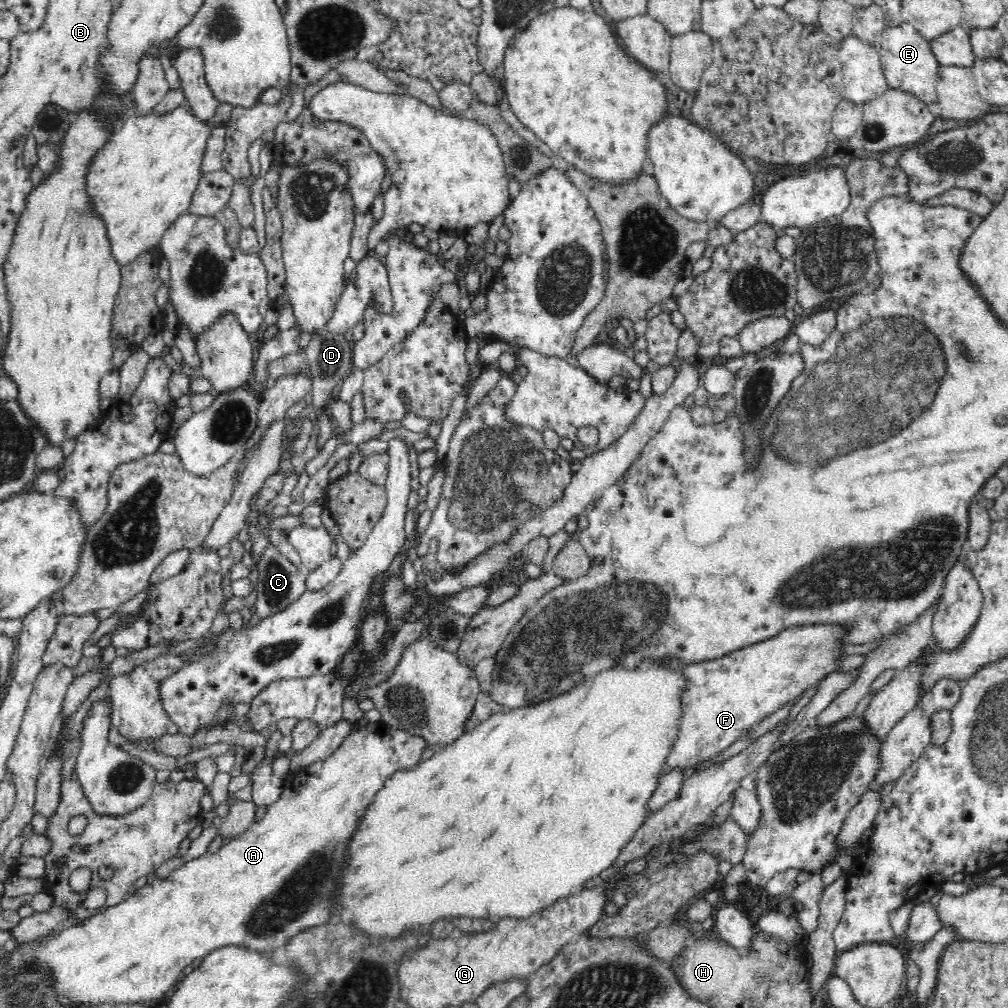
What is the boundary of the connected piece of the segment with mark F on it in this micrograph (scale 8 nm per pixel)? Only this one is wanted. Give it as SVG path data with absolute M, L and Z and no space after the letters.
M806 625L791 627L768 640L752 643L730 651L720 658L708 659L704 662L685 665L681 670L684 677L684 688L679 688L679 710L677 731L669 746L668 754L661 764L659 774L666 776L674 770L685 771L698 762L716 757L731 746L738 738L742 738L754 724L759 724L771 716L786 702L797 702L808 690L817 688L819 682L830 672L840 666L842 644L839 638L846 632L843 628L829 625Z

